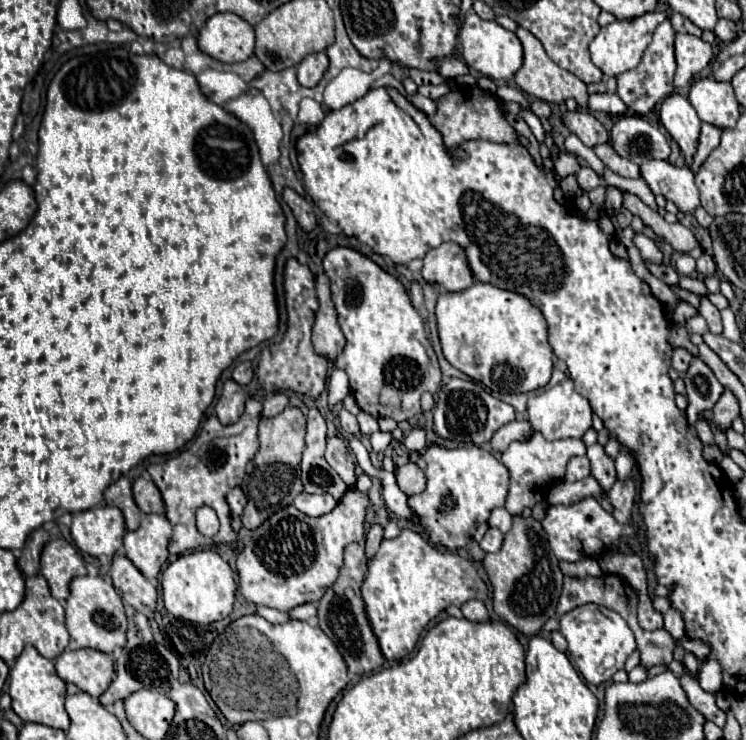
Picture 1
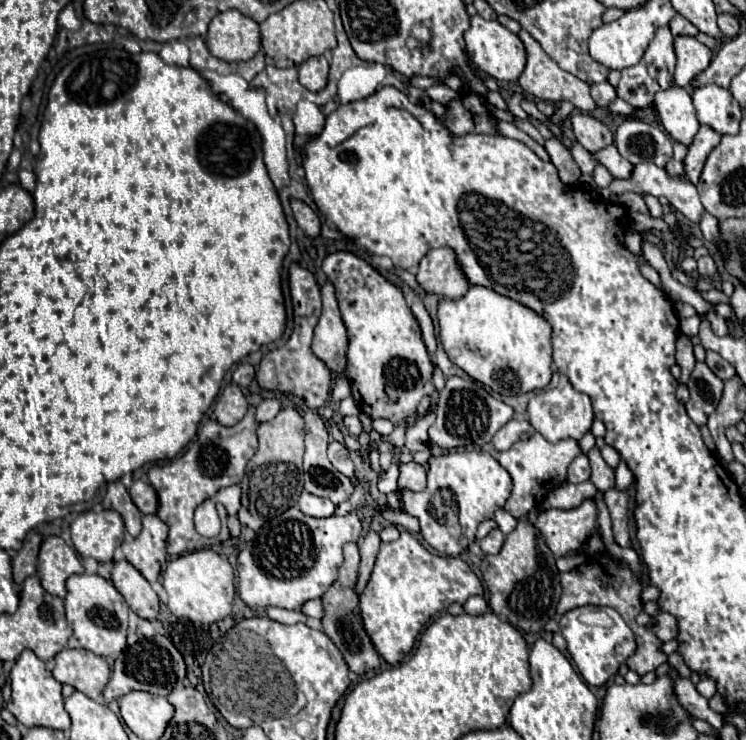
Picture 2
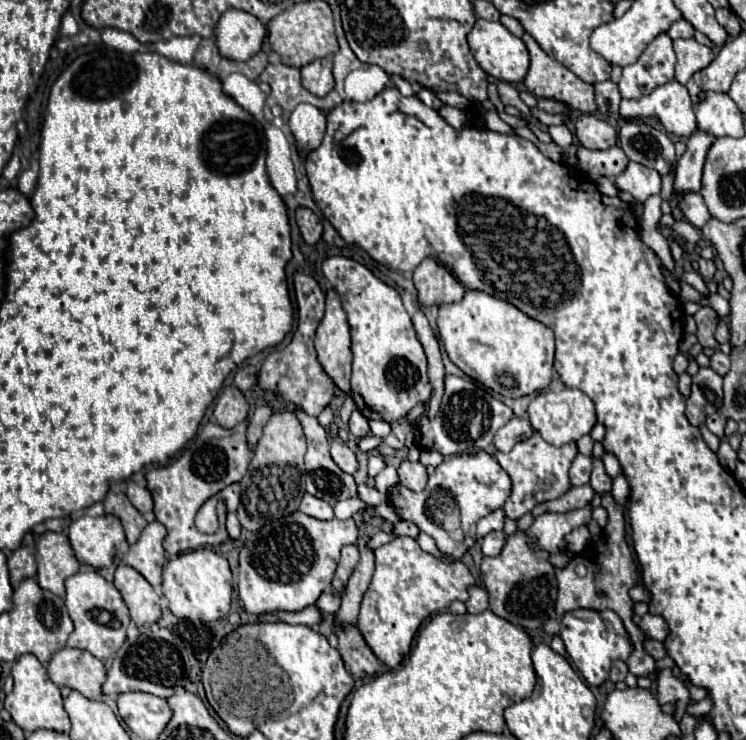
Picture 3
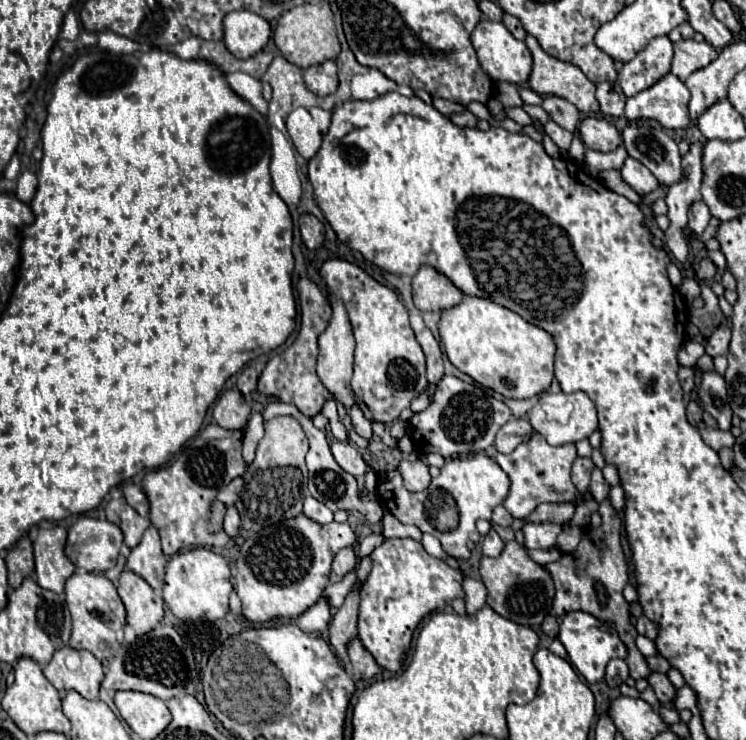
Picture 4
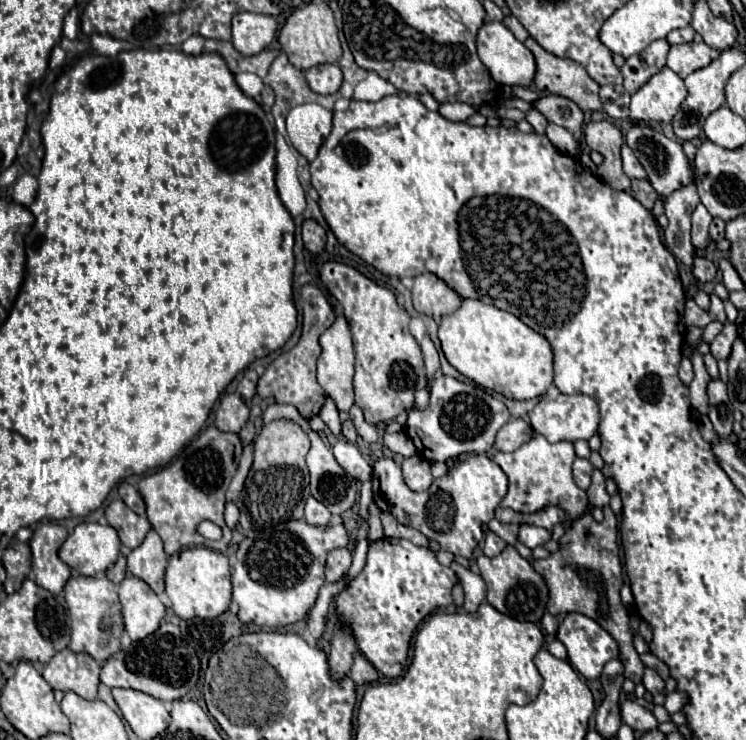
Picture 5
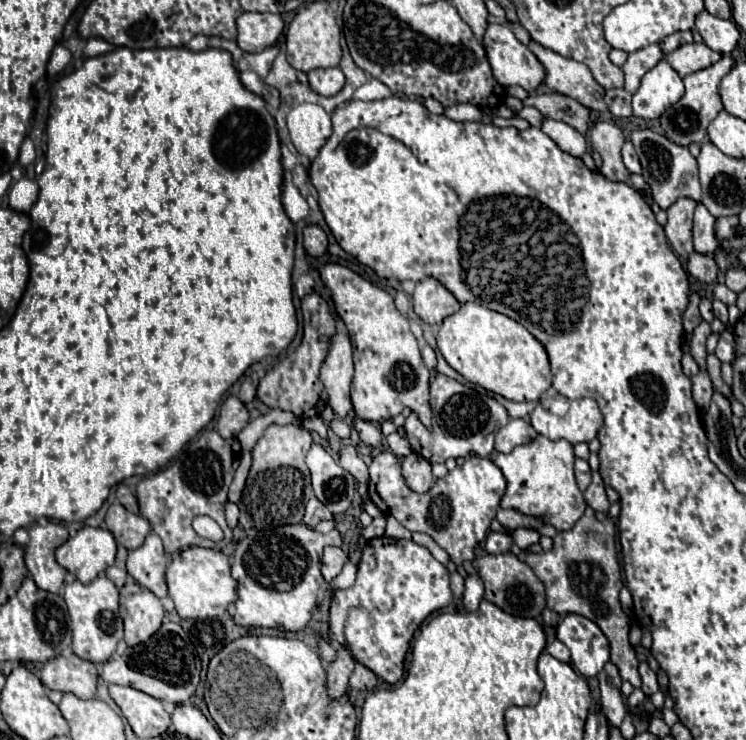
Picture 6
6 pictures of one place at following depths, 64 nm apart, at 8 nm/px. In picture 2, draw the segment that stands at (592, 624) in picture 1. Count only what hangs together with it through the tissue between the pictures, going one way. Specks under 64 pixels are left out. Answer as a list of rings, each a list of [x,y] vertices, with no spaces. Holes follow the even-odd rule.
[[[594,606],[574,608],[560,618],[560,626],[562,626],[562,636],[568,642],[568,652],[574,660],[578,672],[584,676],[584,680],[590,686],[602,686],[618,672],[618,668],[628,660],[628,656],[634,654],[636,642],[634,642],[634,634],[632,634],[630,626],[622,620],[622,616],[616,610],[610,610],[610,608],[604,610],[614,620],[612,626],[598,626],[594,622],[590,622],[590,624],[584,622],[582,614],[592,614],[592,612],[596,614],[596,612],[602,612],[602,610],[598,610]]]

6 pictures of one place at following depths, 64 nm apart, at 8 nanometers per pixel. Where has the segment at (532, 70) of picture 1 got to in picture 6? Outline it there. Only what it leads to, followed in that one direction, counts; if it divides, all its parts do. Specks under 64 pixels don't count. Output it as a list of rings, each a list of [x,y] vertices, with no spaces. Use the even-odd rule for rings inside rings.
[[[534,40],[528,44],[528,48],[542,62],[542,66],[546,70],[544,84],[550,90],[570,96],[590,110],[598,110],[598,112],[606,110],[604,98],[602,98],[604,88],[594,80],[594,76],[590,74],[586,64],[576,62],[572,58],[564,58],[564,56],[540,46]]]

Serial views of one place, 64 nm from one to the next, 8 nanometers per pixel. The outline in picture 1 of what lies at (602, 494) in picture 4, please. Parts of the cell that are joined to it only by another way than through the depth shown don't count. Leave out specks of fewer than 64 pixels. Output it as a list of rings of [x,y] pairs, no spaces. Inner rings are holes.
[[[592,444],[588,446],[588,460],[592,466],[592,474],[600,482],[604,490],[610,490],[610,486],[616,482],[616,470],[614,470],[614,460],[604,452],[602,444]]]

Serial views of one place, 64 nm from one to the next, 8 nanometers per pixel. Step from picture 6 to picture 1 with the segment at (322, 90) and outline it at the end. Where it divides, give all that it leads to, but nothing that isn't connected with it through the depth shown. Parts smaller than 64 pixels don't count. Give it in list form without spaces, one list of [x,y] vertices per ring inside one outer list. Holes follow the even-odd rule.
[[[316,52],[316,54],[308,54],[300,64],[298,64],[298,82],[306,88],[314,88],[322,74],[328,68],[328,56],[324,52]]]

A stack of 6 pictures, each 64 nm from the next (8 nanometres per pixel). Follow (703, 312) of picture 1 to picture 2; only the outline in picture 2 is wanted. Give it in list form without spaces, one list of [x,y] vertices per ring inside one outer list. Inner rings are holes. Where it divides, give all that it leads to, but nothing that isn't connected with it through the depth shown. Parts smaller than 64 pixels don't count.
[[[708,310],[706,312],[706,318],[708,318],[710,328],[712,328],[712,332],[716,336],[726,336],[728,334],[728,326],[726,326],[726,322],[724,322],[724,318],[720,314],[716,314],[714,310]]]

